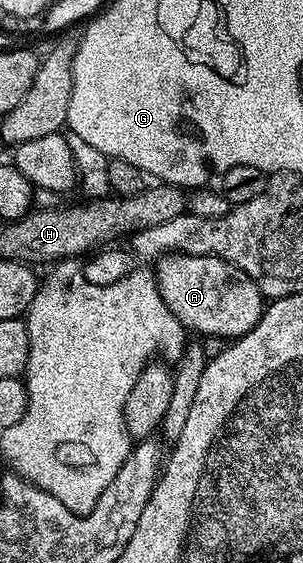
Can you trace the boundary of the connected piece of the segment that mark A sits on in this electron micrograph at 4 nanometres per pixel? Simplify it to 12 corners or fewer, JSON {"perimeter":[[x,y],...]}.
{"perimeter":[[165,254],[154,273],[185,331],[235,340],[266,299],[218,256]]}

